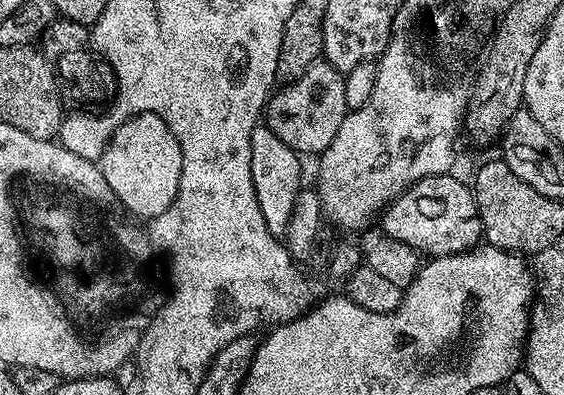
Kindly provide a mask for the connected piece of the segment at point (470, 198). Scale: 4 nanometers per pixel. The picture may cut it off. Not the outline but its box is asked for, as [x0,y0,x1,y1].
[382,176,484,259]

